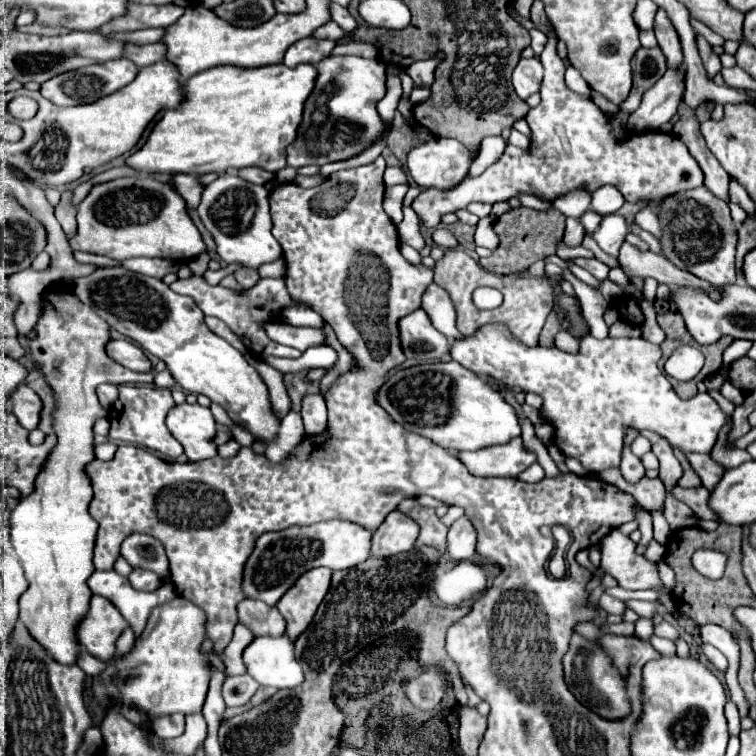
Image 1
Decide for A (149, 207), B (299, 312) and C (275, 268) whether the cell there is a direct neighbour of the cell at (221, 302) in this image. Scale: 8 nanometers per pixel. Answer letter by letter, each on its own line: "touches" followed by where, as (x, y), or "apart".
A: touches (196, 256)
B: touches (285, 307)
C: touches (271, 277)

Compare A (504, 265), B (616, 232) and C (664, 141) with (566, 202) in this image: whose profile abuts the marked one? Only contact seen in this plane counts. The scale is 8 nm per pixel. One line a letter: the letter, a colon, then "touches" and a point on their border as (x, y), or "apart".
A: touches (560, 211)
B: apart
C: touches (573, 191)

